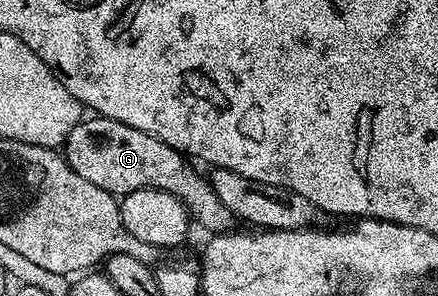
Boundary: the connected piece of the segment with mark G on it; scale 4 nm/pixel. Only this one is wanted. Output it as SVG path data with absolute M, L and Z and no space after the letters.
M98 114L90 118L84 118L77 126L73 126L66 144L61 148L67 165L77 170L81 178L93 182L93 186L101 186L101 190L116 198L146 188L165 190L187 207L188 217L194 223L196 220L207 234L222 234L236 227L234 214L222 204L221 198L217 198L208 177L204 173L202 176L195 169L198 167L183 153L153 138L153 134L145 134L145 130L133 130L133 126L125 126L125 122L110 120Z

